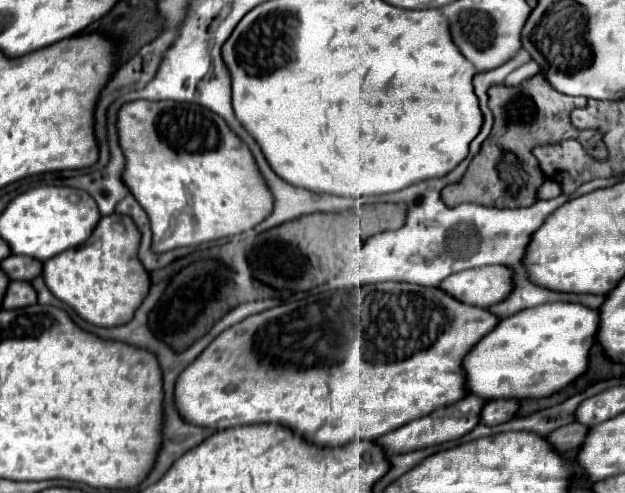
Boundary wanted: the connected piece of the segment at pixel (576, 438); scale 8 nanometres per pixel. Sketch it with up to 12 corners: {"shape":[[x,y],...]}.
{"shape":[[571,422],[547,434],[557,452],[581,446],[587,426]]}

